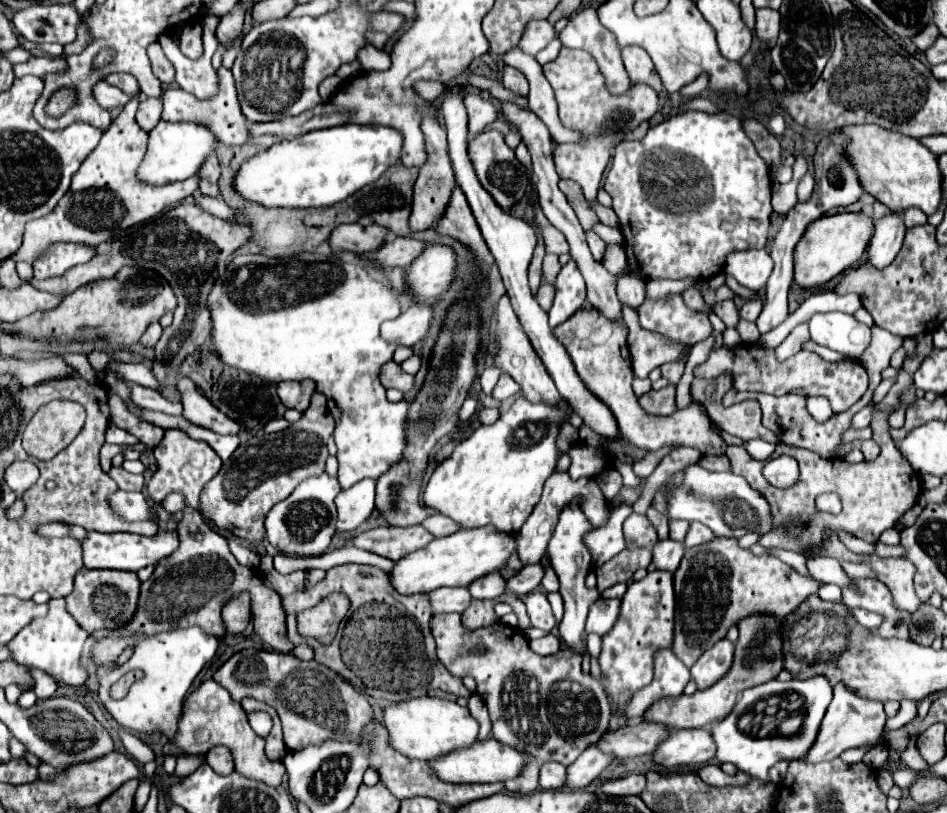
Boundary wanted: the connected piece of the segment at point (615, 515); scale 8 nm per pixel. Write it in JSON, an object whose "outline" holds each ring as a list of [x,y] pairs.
{"outline":[[[630,506],[616,508],[616,510],[612,510],[612,520],[608,522],[608,526],[586,532],[584,544],[586,544],[588,552],[592,554],[594,566],[602,566],[604,562],[608,562],[610,558],[614,558],[618,552],[622,552],[626,548],[626,540],[622,534],[622,522],[630,514],[632,514]]]}

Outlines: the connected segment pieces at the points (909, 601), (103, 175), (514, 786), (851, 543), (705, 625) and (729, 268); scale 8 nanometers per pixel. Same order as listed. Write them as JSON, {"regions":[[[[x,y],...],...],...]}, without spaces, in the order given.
{"regions":[[[[870,556],[870,566],[878,574],[878,580],[890,588],[898,608],[913,613],[916,612],[916,608],[922,606],[922,600],[914,592],[916,568],[910,560]]],[[[132,98],[124,110],[114,118],[112,126],[102,134],[100,144],[92,150],[92,154],[84,160],[80,170],[72,176],[72,186],[56,206],[56,212],[40,220],[32,220],[26,224],[26,234],[20,250],[12,256],[16,262],[24,260],[32,264],[32,260],[54,242],[74,242],[90,248],[98,248],[104,242],[110,242],[120,230],[132,228],[134,224],[146,222],[160,214],[166,208],[176,206],[184,198],[192,196],[198,188],[194,180],[174,182],[166,186],[154,186],[142,182],[136,176],[138,166],[144,160],[148,150],[148,132],[144,132],[136,124],[138,98]]],[[[534,758],[532,764],[528,766],[528,772],[524,772],[524,776],[520,780],[512,780],[512,782],[508,782],[504,786],[506,786],[508,792],[524,796],[524,794],[530,794],[530,792],[538,790],[538,778],[536,776],[538,776],[538,762]]],[[[840,532],[838,536],[848,546],[848,550],[854,552],[854,554],[876,554],[876,546],[874,544],[868,544],[864,540],[860,540],[856,536],[850,536],[850,534],[844,534],[844,532]]],[[[716,538],[712,544],[688,548],[680,568],[674,572],[674,590],[676,590],[676,636],[672,650],[676,656],[690,668],[712,644],[726,636],[730,624],[738,622],[752,612],[776,612],[784,616],[794,612],[810,594],[818,594],[818,582],[806,576],[800,576],[788,564],[774,560],[772,556],[754,556],[750,550],[738,548],[736,540]]],[[[744,250],[728,256],[724,272],[734,276],[742,286],[762,292],[772,274],[772,258],[766,250]]]]}

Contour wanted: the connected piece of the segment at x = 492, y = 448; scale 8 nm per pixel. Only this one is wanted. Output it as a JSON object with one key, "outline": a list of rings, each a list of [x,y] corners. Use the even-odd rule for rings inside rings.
{"outline":[[[518,396],[494,424],[478,426],[466,440],[456,444],[452,456],[430,476],[424,502],[456,520],[462,528],[492,524],[500,532],[516,534],[538,504],[542,486],[558,464],[560,450],[556,442],[562,424],[572,414],[574,408],[566,400],[548,404]]]}

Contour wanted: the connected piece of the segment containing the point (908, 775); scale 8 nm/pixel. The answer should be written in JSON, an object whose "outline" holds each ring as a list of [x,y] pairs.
{"outline":[[[900,768],[900,770],[892,772],[892,780],[894,780],[894,784],[898,784],[900,788],[906,788],[906,786],[912,784],[916,778],[918,778],[918,774],[914,774],[914,770],[910,770],[910,768]]]}

